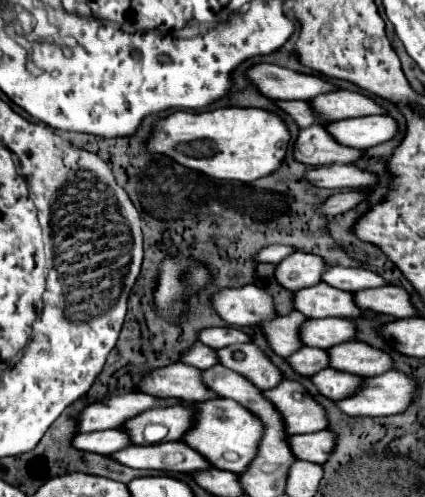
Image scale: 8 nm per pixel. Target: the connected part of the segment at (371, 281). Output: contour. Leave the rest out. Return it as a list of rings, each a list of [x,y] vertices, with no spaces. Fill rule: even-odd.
[[[328,267],[322,273],[322,281],[328,283],[330,287],[338,287],[338,285],[362,285],[362,287],[338,287],[342,291],[360,291],[360,289],[368,289],[368,287],[382,287],[386,285],[386,281],[362,267]]]

